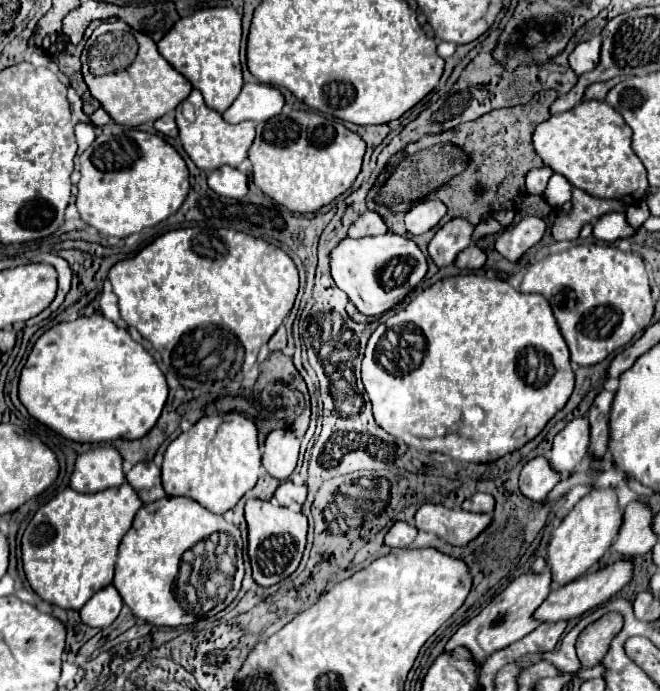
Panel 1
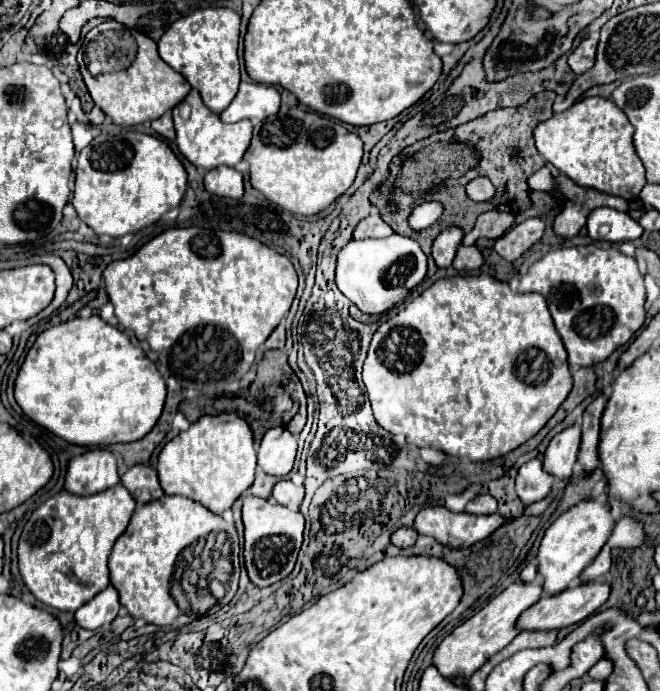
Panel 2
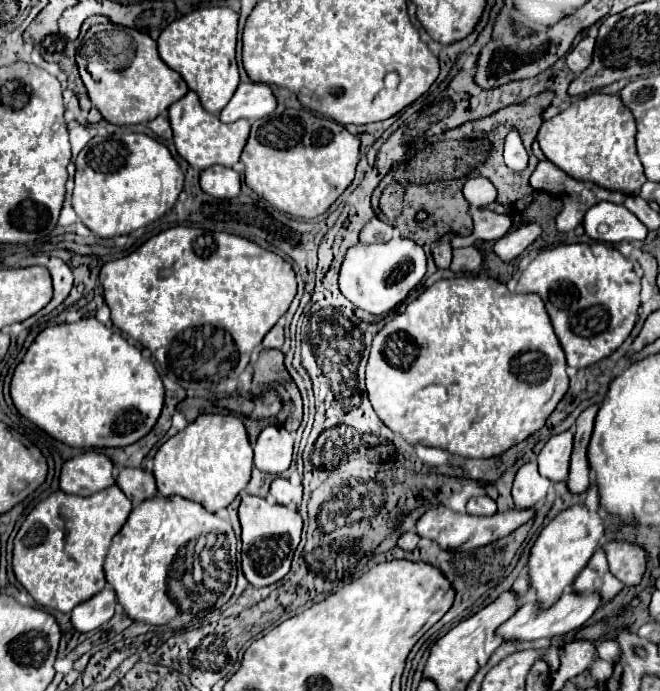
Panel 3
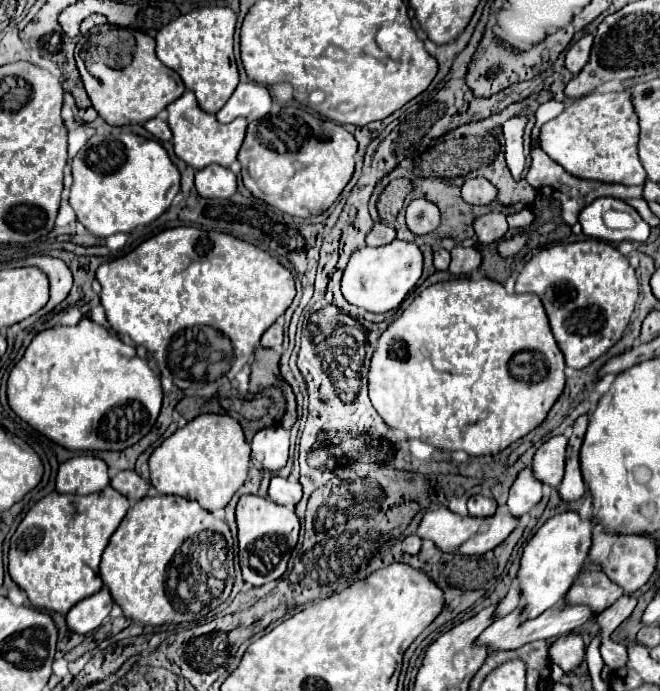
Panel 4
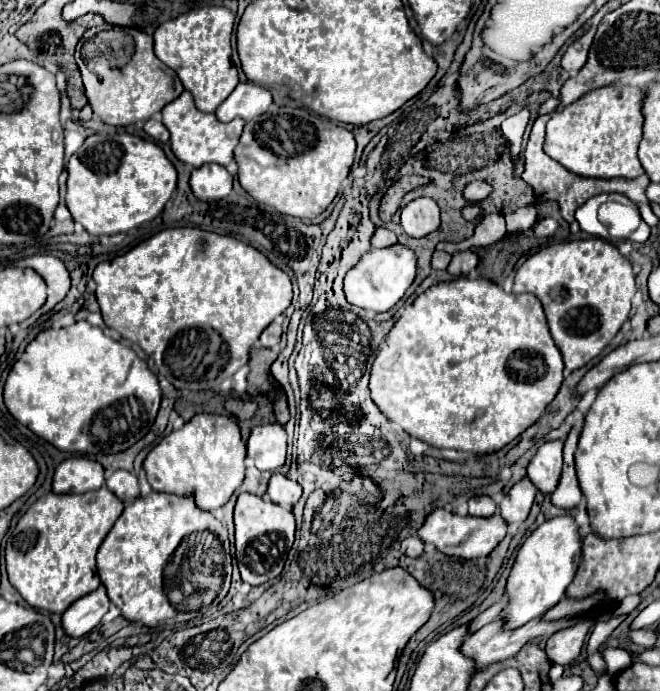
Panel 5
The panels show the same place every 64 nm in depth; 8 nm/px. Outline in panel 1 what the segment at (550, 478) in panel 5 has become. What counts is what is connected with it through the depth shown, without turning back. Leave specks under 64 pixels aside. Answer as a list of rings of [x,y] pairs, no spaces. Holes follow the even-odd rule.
[[[574,418],[568,422],[566,428],[554,438],[550,452],[552,466],[562,474],[572,472],[574,466],[588,456],[588,440],[588,418]]]

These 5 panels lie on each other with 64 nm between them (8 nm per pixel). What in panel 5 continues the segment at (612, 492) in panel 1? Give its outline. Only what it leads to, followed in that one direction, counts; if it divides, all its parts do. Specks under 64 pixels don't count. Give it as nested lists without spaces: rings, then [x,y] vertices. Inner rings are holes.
[[[570,514],[556,516],[538,526],[518,550],[514,568],[510,572],[506,592],[510,594],[510,604],[506,608],[506,626],[518,628],[536,616],[554,608],[562,598],[580,566],[580,528]]]

